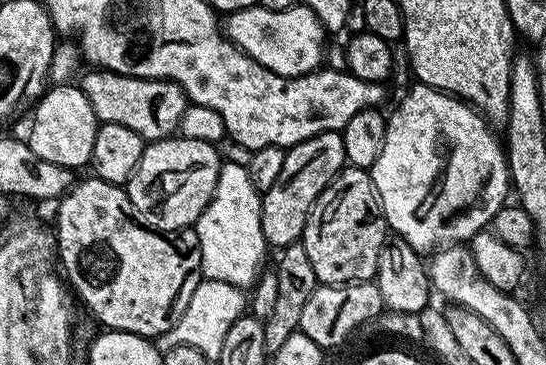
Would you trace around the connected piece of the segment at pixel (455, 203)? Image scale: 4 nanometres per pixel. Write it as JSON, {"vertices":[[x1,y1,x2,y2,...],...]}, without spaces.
{"vertices":[[420,83,414,84,409,91,410,93,398,103,397,110,393,114,391,112,388,114,385,123,387,135,383,139,383,151,379,151,379,159,375,159,371,170,373,185,377,188,377,198,381,200,381,210,385,216,386,226,392,232,394,229,397,232,394,234,400,240,407,242,409,246,418,251,426,251,425,249,437,251,442,247,468,243,473,240,476,233,482,232,492,222,496,213,506,205,508,197,505,196,510,196,511,193,509,165,505,162,502,138,498,134,496,137,493,134,496,132,491,128,489,122,472,105,462,101,461,98,442,93,440,89,433,89,430,85,422,85]]}

